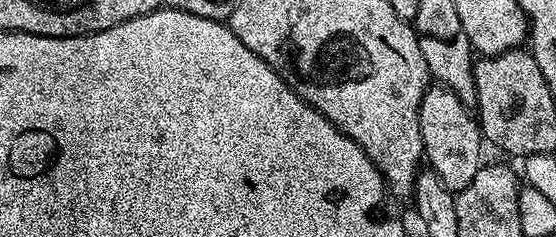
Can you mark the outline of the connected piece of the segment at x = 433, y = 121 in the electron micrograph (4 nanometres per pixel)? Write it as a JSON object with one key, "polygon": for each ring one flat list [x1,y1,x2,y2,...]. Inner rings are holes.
{"polygon":[[431,85,420,101,420,133,424,159,429,170,434,171,452,192,468,189,468,185,472,185,472,177,476,177,476,173,484,165,484,140,475,112,464,101,460,101,460,97,452,93,452,89]]}

